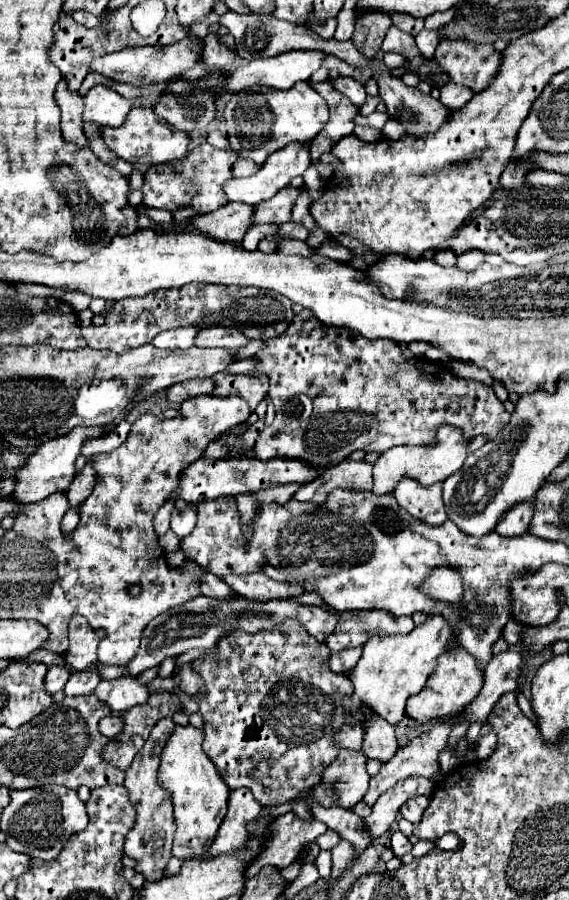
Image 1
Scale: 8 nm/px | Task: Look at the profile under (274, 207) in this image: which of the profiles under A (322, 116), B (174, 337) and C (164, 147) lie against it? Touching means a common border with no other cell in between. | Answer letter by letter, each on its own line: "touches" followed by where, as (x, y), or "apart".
A: apart
B: apart
C: apart

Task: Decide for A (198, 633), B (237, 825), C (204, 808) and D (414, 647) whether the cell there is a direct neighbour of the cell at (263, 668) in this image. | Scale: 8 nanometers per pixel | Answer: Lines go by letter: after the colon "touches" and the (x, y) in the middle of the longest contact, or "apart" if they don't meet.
A: touches (270, 629)
B: touches (251, 792)
C: touches (213, 763)
D: touches (342, 726)

